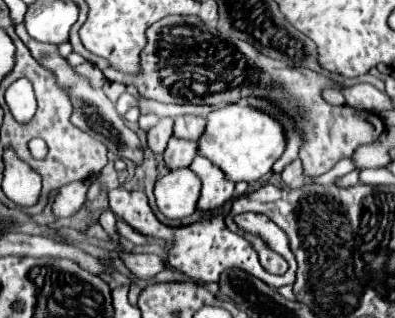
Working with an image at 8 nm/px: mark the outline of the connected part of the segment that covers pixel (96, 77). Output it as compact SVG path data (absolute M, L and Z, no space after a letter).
M81 63L81 65L75 65L73 71L77 71L77 75L83 75L87 77L94 88L101 88L105 84L105 77L102 72L91 65L91 63Z

